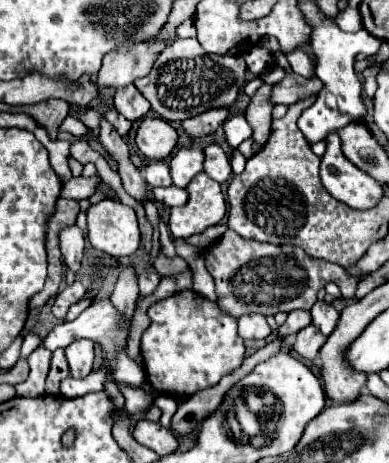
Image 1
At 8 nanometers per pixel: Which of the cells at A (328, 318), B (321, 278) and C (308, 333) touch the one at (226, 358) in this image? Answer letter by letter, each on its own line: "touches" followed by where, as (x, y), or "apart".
A: apart
B: touches (224, 310)
C: apart

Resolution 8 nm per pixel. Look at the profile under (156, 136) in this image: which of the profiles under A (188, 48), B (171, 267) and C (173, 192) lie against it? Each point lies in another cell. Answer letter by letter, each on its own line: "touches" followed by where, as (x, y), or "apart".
A: touches (161, 118)
B: apart
C: apart

